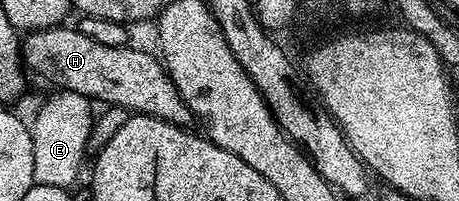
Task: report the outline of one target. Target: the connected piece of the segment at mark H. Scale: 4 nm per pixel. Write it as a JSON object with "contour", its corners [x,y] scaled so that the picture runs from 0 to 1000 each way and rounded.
{"contour":[[[161,134],[74,144],[50,189],[48,299],[63,348],[98,383],[124,448],[168,463],[203,507],[229,502],[229,527],[253,527],[296,572],[342,582],[373,622],[416,627],[423,587],[410,517],[366,383],[357,308],[338,259],[288,244],[285,219],[229,234],[205,214],[196,174],[179,174]]]}

